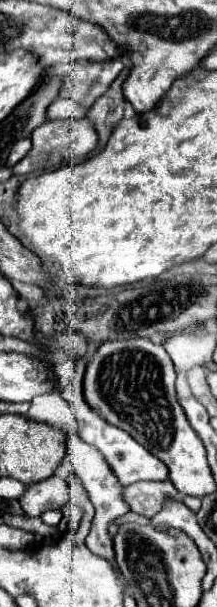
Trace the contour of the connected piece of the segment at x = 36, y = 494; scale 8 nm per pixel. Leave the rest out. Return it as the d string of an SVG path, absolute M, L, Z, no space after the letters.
M54 475L46 481L30 485L20 497L20 505L28 517L40 517L40 513L48 509L60 509L64 503L68 503L68 499L70 499L68 483Z

